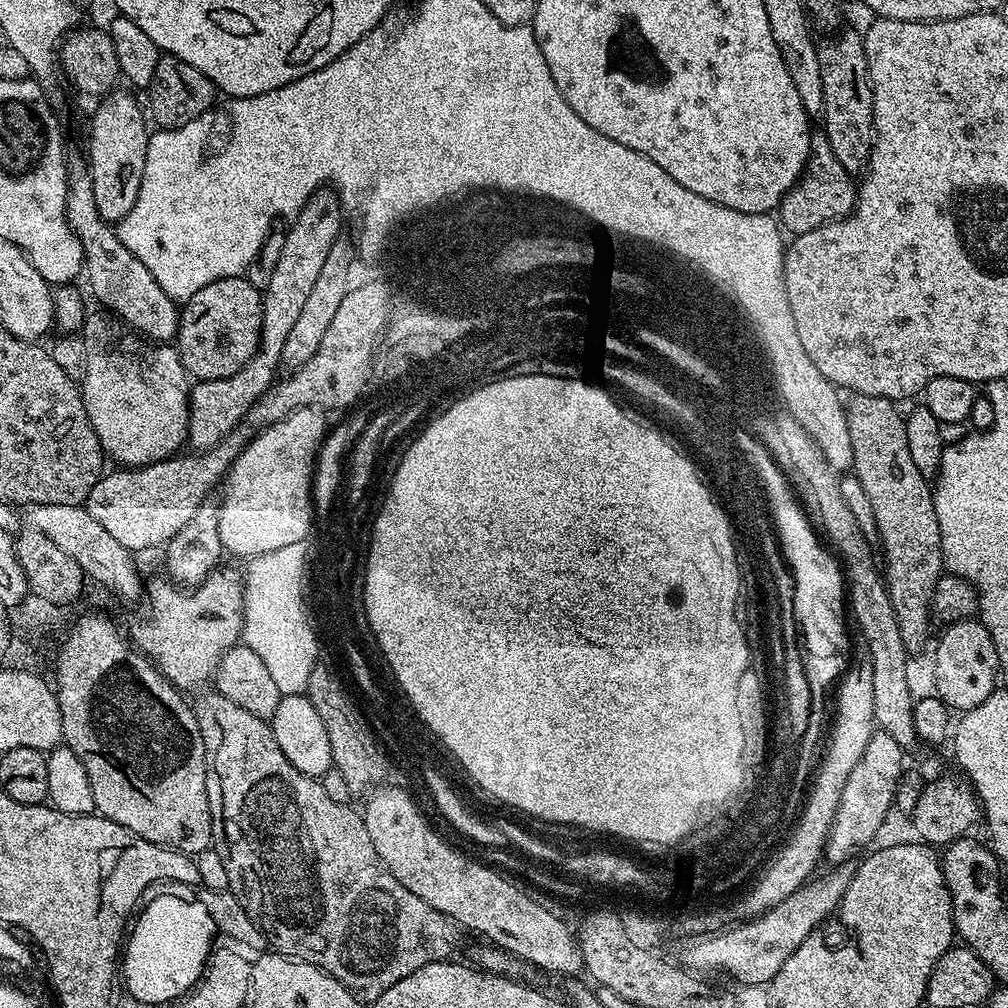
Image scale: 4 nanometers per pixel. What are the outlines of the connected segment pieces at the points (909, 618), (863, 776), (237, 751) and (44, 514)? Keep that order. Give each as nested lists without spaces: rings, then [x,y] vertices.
[[[859,394],[851,399],[846,404],[852,447],[851,471],[870,498],[878,544],[880,540],[884,547],[882,575],[888,585],[888,597],[894,606],[902,642],[910,654],[916,654],[928,640],[934,586],[945,571],[934,488],[929,477],[914,466],[914,458],[910,458],[905,413],[896,409],[899,408],[897,401]]]
[[[873,731],[870,742],[866,742],[866,750],[862,750],[862,758],[858,758],[858,766],[850,770],[850,778],[846,778],[846,786],[842,786],[842,798],[838,802],[838,810],[834,814],[834,822],[830,826],[828,841],[824,847],[823,859],[835,866],[853,859],[859,848],[867,849],[872,839],[880,832],[884,819],[894,808],[894,790],[906,771],[904,764],[906,750],[886,732]]]
[[[209,690],[200,701],[195,701],[194,711],[208,763],[206,794],[212,815],[214,851],[222,858],[222,866],[226,866],[228,891],[235,896],[236,903],[244,907],[244,913],[260,927],[265,941],[275,951],[293,960],[302,960],[305,964],[312,964],[315,968],[322,969],[327,976],[334,977],[338,982],[342,982],[342,986],[356,993],[356,999],[361,1002],[377,1000],[382,994],[386,994],[386,990],[390,990],[390,986],[394,986],[394,982],[410,978],[410,974],[414,974],[414,970],[422,966],[452,960],[455,957],[456,947],[459,946],[462,935],[460,925],[446,914],[434,910],[434,906],[422,902],[418,894],[410,894],[410,890],[406,890],[402,882],[398,882],[398,878],[394,878],[394,874],[386,870],[382,858],[378,858],[378,850],[374,850],[374,842],[370,842],[370,833],[366,830],[363,815],[357,809],[355,812],[351,803],[334,802],[334,798],[326,794],[323,783],[317,777],[302,774],[302,770],[294,770],[294,766],[290,766],[290,758],[282,754],[282,746],[278,746],[278,738],[274,738],[269,721],[250,714],[250,710],[242,710],[242,706],[230,702],[230,698],[215,690]]]
[[[34,504],[27,509],[27,527],[46,534],[65,554],[70,554],[74,562],[84,571],[85,577],[97,580],[108,592],[113,592],[120,600],[136,600],[145,595],[146,584],[140,581],[140,568],[136,565],[137,557],[122,542],[116,541],[101,524],[88,513],[87,507],[46,506]]]

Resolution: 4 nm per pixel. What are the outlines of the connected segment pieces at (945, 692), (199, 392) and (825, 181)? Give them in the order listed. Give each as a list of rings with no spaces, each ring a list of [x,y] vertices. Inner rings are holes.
[[[979,619],[959,620],[943,629],[936,644],[936,661],[932,664],[932,676],[936,679],[935,695],[948,705],[949,709],[963,714],[982,706],[990,694],[997,691],[996,676],[1000,672],[998,654],[994,650],[992,636]]]
[[[321,187],[291,221],[292,229],[283,233],[285,245],[282,246],[278,266],[268,288],[262,292],[264,313],[260,319],[260,343],[256,346],[256,353],[233,376],[202,380],[191,385],[187,443],[196,447],[193,449],[210,449],[237,431],[241,427],[240,420],[242,424],[249,410],[271,389],[277,379],[276,367],[282,364],[282,346],[286,346],[286,337],[290,335],[294,321],[300,317],[314,282],[318,282],[318,274],[322,274],[330,246],[341,235],[340,212],[340,197],[331,187]]]
[[[822,132],[815,133],[811,142],[811,154],[795,187],[788,191],[778,209],[778,220],[783,229],[791,235],[797,236],[810,230],[823,227],[835,220],[844,219],[851,215],[856,207],[856,193],[858,191],[853,175],[834,158],[829,140]]]

